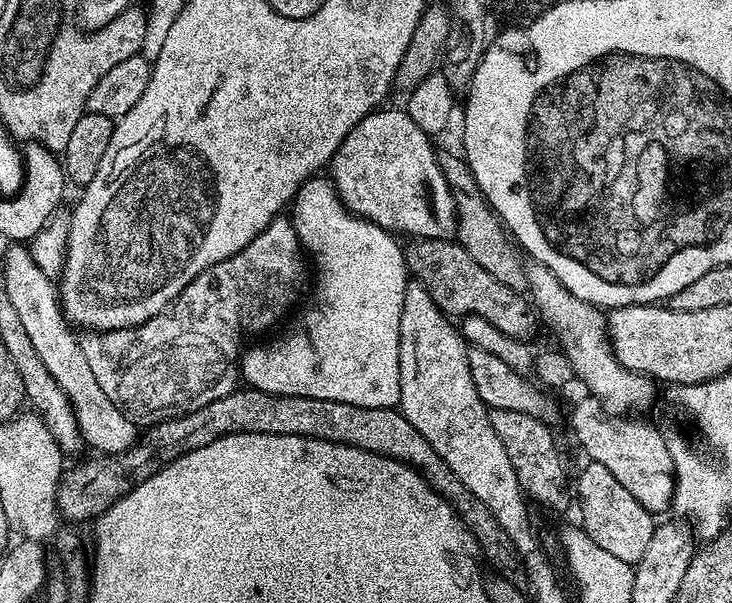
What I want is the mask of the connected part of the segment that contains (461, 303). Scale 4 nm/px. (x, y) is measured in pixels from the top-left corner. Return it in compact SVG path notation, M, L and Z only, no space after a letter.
M421 240L409 243L406 248L406 267L414 277L415 283L421 284L434 298L437 306L449 318L463 318L466 316L481 316L486 318L502 334L510 334L510 338L531 341L536 332L538 316L524 292L510 290L510 286L502 286L470 254L459 242L452 240Z

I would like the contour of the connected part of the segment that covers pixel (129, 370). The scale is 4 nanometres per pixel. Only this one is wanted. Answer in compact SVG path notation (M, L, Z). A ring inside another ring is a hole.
M284 214L275 216L270 226L258 233L245 248L238 250L238 254L198 273L176 295L171 305L158 315L133 328L115 328L109 332L85 331L80 336L82 354L86 354L90 371L98 386L102 386L106 398L117 404L122 412L166 420L170 416L198 410L214 402L214 398L236 391L238 361L242 355L240 339L244 332L264 332L274 327L287 314L288 307L296 300L296 287L304 280L304 264L306 268L300 239L291 219Z

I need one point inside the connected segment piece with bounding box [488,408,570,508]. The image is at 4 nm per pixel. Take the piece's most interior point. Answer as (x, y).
(528, 442)

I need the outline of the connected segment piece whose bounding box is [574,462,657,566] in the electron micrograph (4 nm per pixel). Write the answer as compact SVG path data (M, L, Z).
M585 463L585 468L581 470L580 477L575 477L574 492L580 495L580 516L582 527L585 532L590 534L590 538L594 538L594 542L598 542L598 546L602 546L602 550L614 554L614 558L622 558L622 562L630 565L637 564L642 558L642 554L646 554L646 546L650 543L650 538L654 538L654 530L657 521L654 519L653 513L646 510L646 506L642 506L642 502L638 502L638 498L634 498L634 494L630 494L630 490L626 490L626 486L622 486L622 482L618 482L618 478L614 478L614 474L610 474L610 470L606 470L606 466Z

